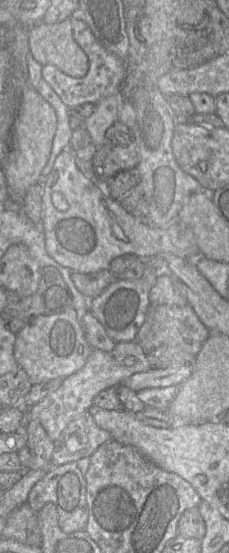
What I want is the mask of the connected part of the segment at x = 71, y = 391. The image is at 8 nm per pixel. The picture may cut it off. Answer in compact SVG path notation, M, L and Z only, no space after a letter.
M135 341L118 342L109 352L93 349L80 370L62 379L61 385L56 390L26 410L26 418L37 419L47 436L55 442L70 422L84 412L91 410L93 399L101 391L116 388L131 375L148 371L151 368L150 361Z

